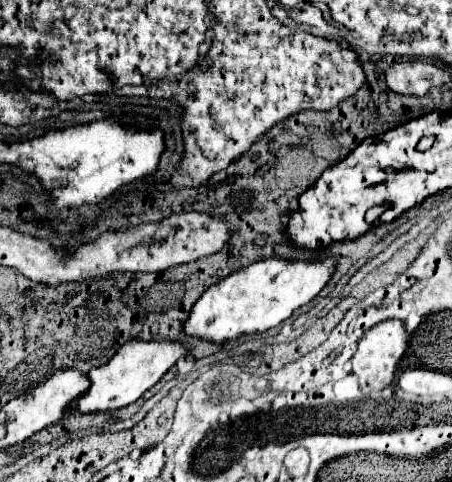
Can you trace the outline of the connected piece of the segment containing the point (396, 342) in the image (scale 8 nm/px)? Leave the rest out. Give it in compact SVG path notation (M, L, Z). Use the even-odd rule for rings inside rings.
M392 319L392 321L382 321L380 325L370 327L364 333L364 337L358 341L358 349L356 349L354 357L350 359L352 373L358 377L360 389L364 393L372 393L372 391L380 391L380 389L388 387L396 377L396 367L398 367L406 347L408 347L408 335L400 321Z

